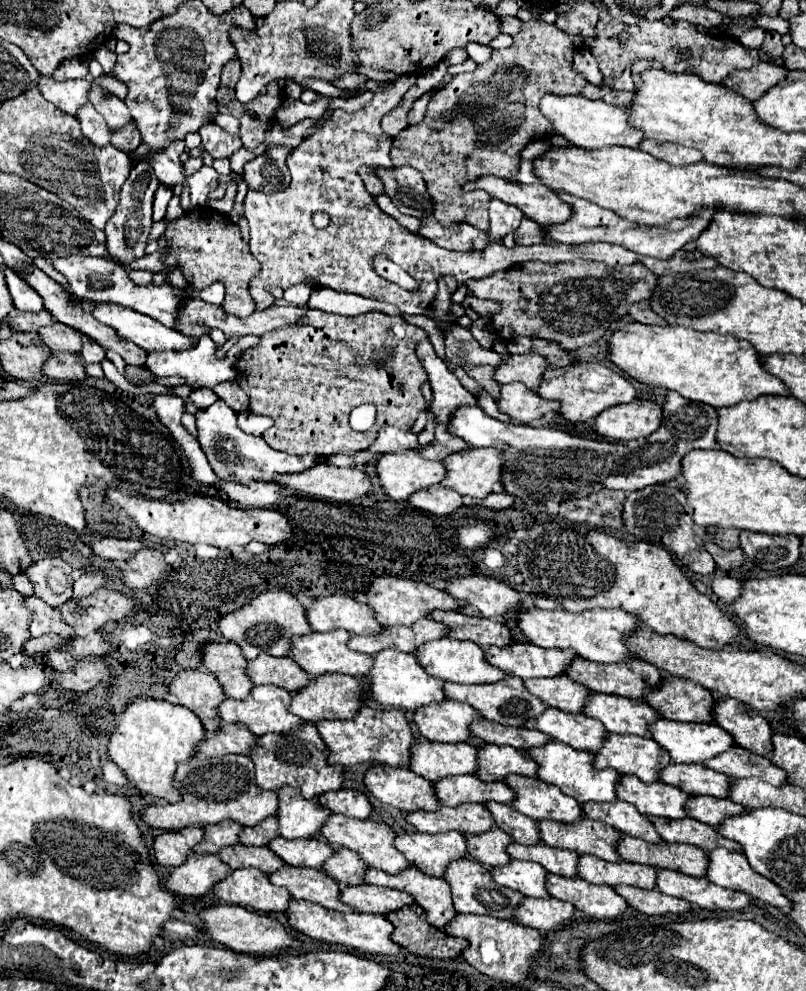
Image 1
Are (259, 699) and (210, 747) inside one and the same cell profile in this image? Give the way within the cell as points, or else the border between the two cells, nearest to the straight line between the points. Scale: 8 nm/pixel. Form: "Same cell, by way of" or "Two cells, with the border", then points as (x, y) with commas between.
Two cells, with the border (222, 722), (245, 724), (245, 727), (248, 727), (248, 730), (250, 732), (255, 733), (255, 735), (258, 737)

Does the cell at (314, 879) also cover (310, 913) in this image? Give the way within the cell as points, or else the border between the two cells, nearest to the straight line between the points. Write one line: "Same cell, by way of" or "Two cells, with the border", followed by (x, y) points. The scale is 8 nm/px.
Two cells, with the border (291, 899), (307, 900), (308, 902), (320, 904), (320, 906), (324, 906), (324, 908), (337, 910), (341, 913), (350, 913), (355, 911)

